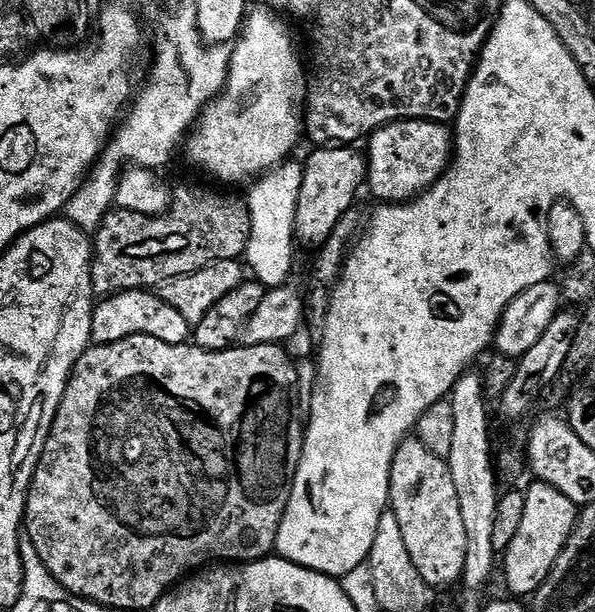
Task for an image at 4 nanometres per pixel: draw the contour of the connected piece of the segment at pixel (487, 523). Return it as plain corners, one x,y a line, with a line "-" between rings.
466,371
455,383
453,392
447,400
451,403
451,411
455,411
455,436
452,441
451,455
447,458
451,477
455,479
455,495
459,495
459,515
463,515
463,531
467,531
467,559
463,574
463,585
473,593
481,593
485,584
493,577
493,568
498,568
499,555
495,547
491,547
491,534
495,532
495,507
499,496
499,478
495,472
494,447
489,442
489,409
485,395
483,377
480,372

